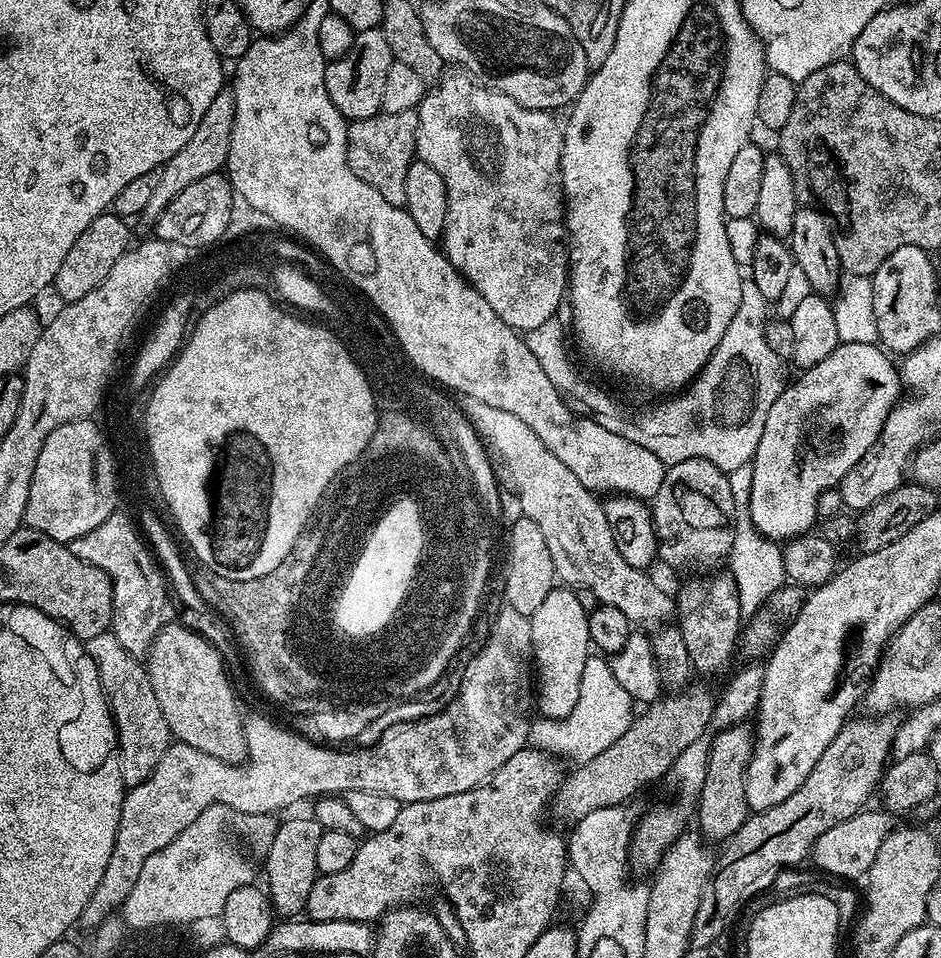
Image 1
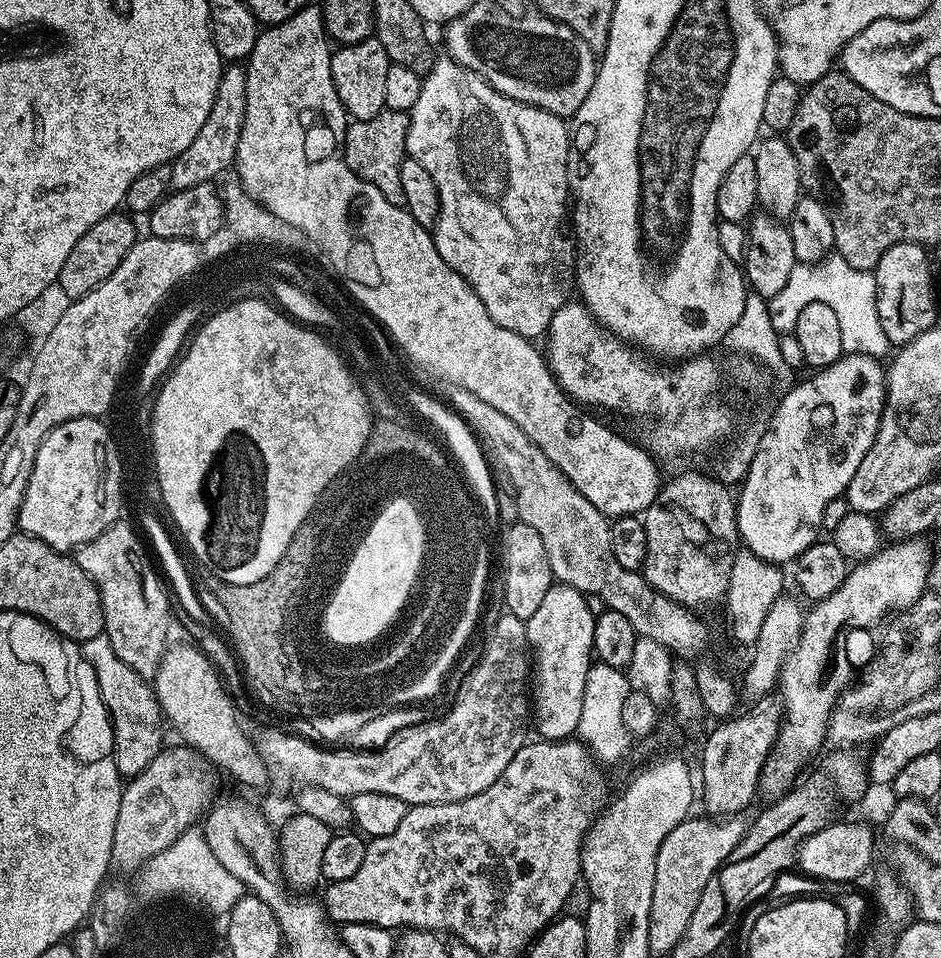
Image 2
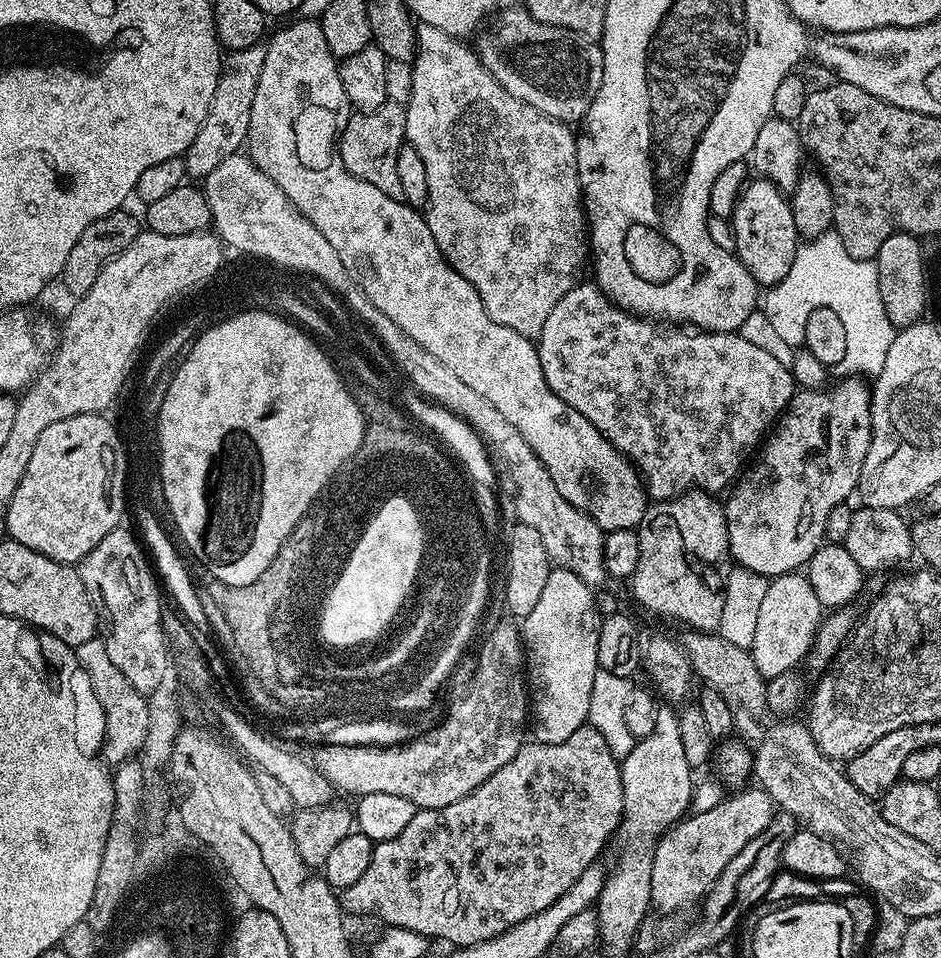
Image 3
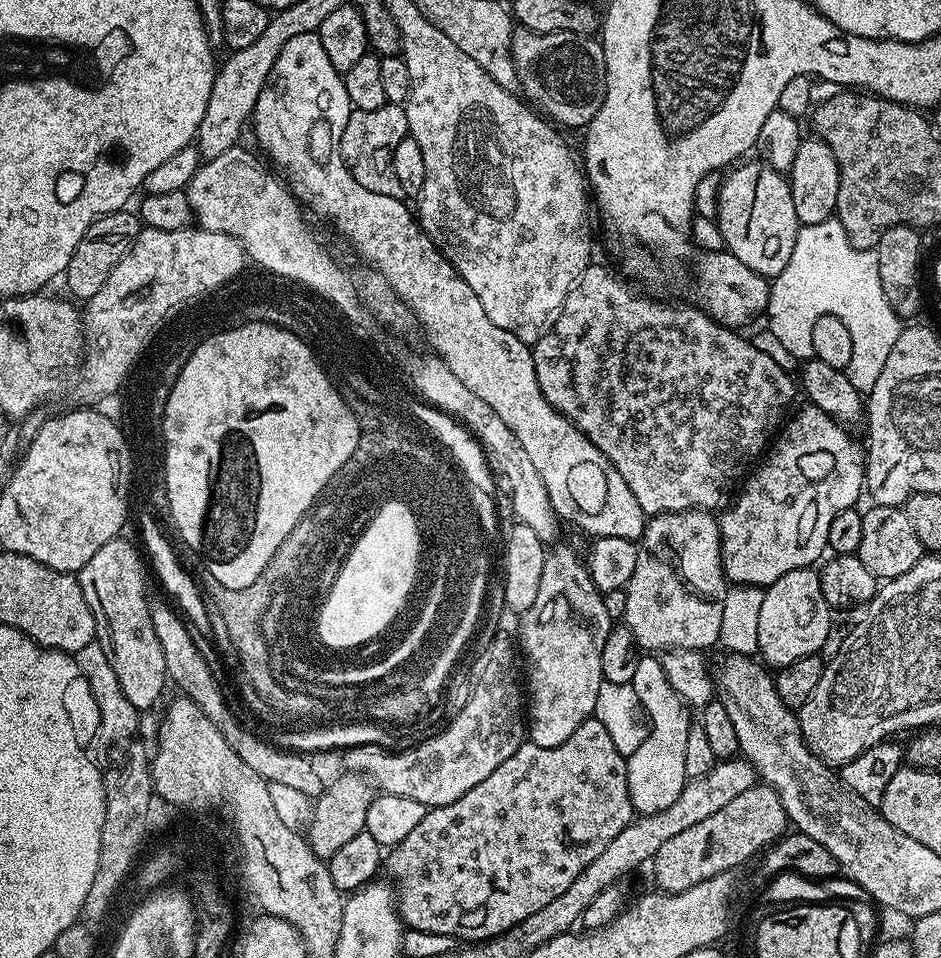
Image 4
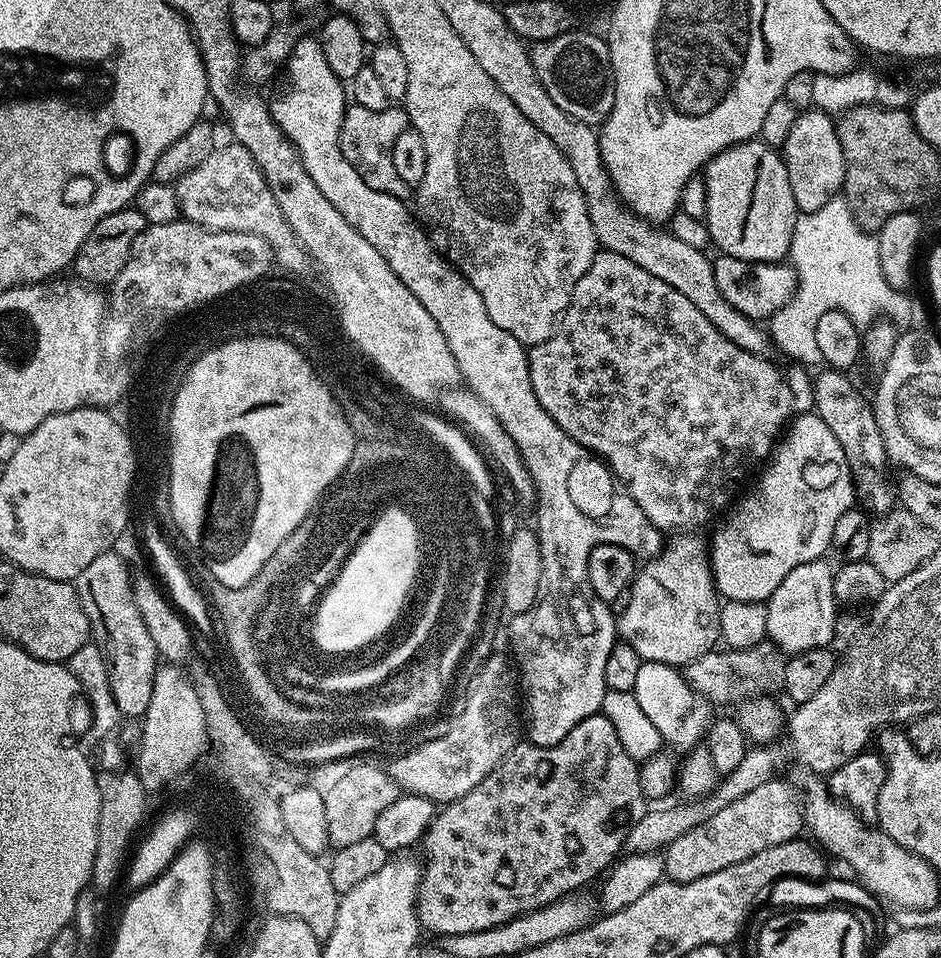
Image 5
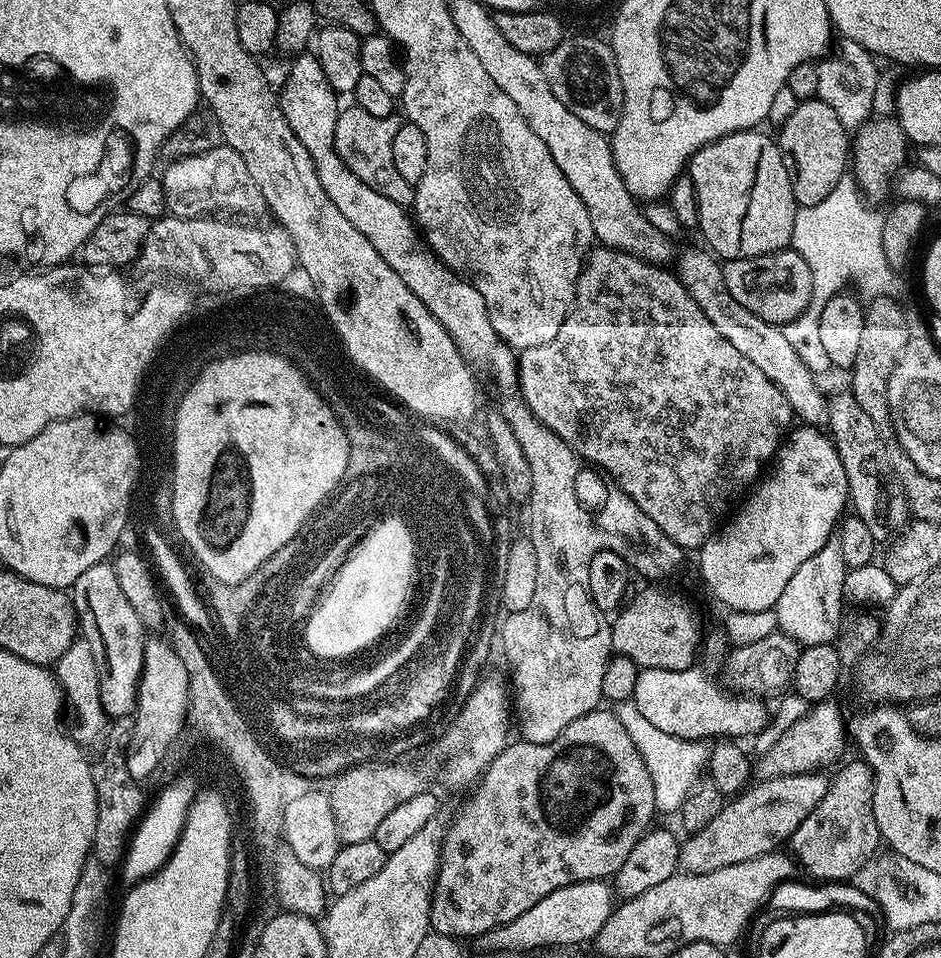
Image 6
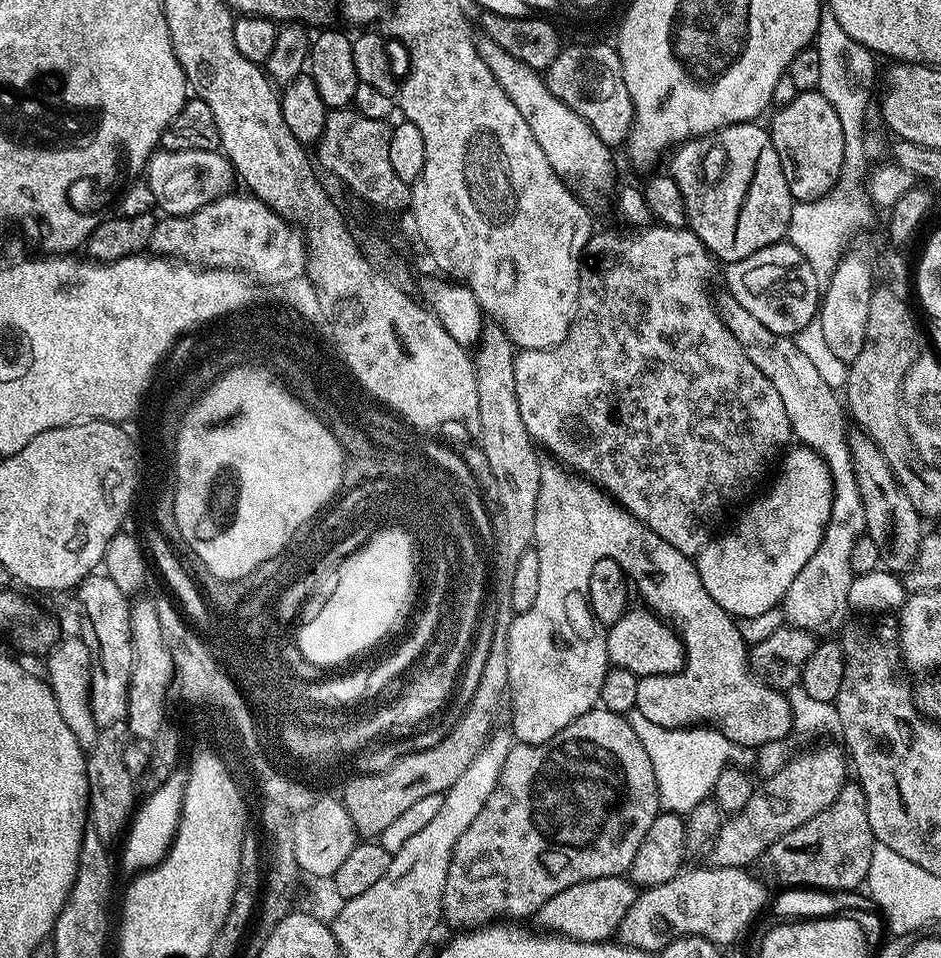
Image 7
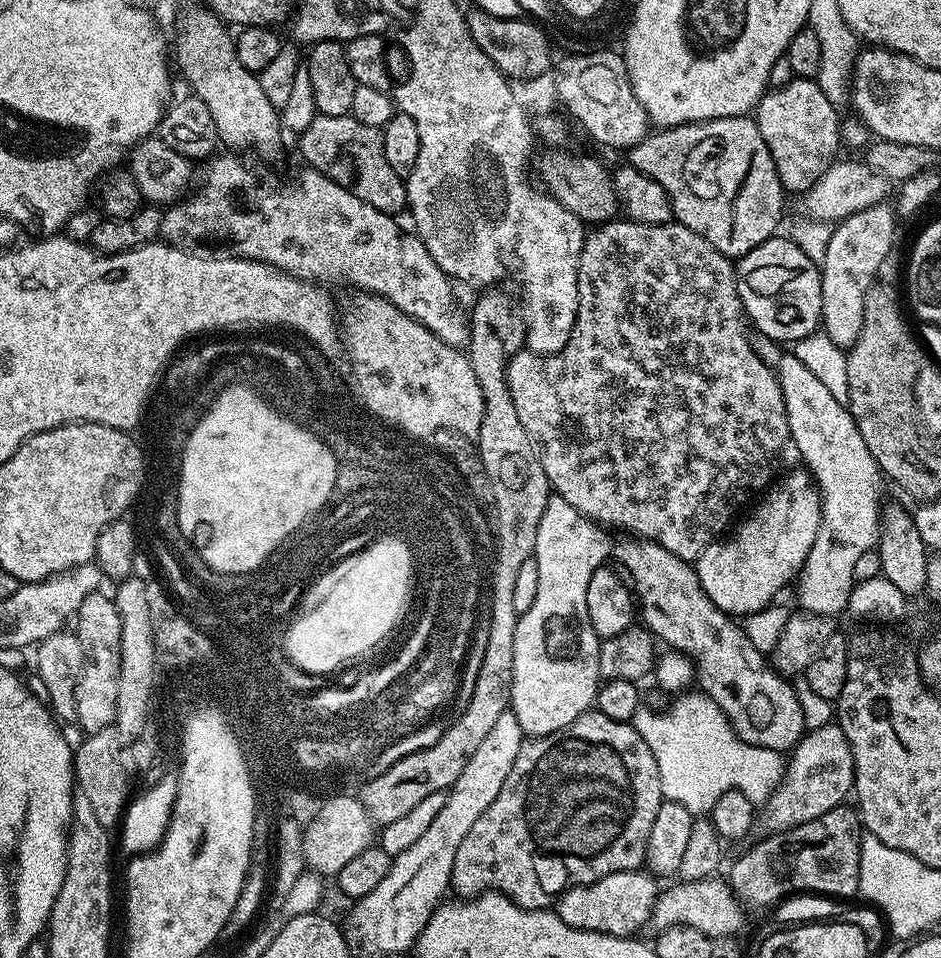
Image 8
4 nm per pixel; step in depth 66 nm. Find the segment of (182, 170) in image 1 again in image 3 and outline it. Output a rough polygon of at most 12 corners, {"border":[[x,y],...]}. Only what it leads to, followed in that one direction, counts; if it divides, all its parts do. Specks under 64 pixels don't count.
{"border":[[263,43],[228,52],[182,159],[206,177],[245,147]]}

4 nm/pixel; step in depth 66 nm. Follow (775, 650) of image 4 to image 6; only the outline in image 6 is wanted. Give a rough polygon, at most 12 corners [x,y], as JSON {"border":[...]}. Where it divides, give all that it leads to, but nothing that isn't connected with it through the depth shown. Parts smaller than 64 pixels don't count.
{"border":[[835,543],[794,570],[774,609],[801,646],[833,643],[846,611]]}

